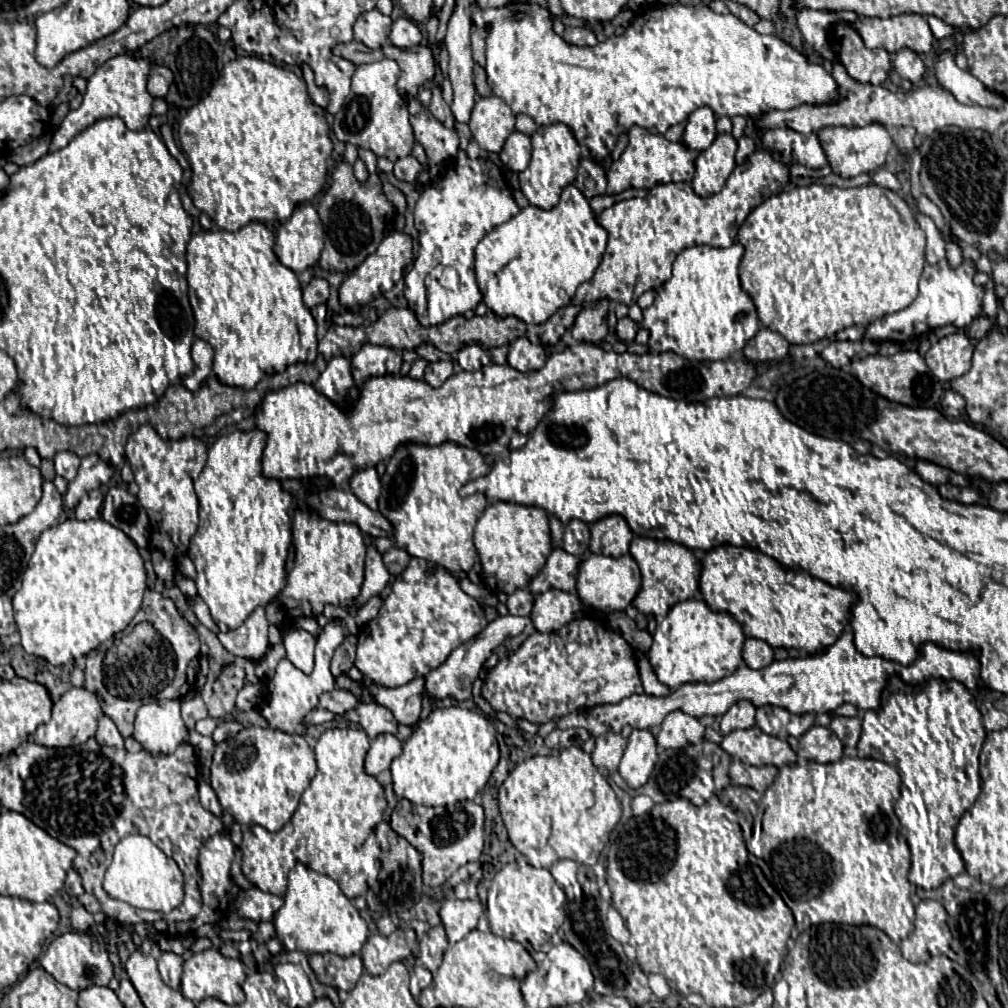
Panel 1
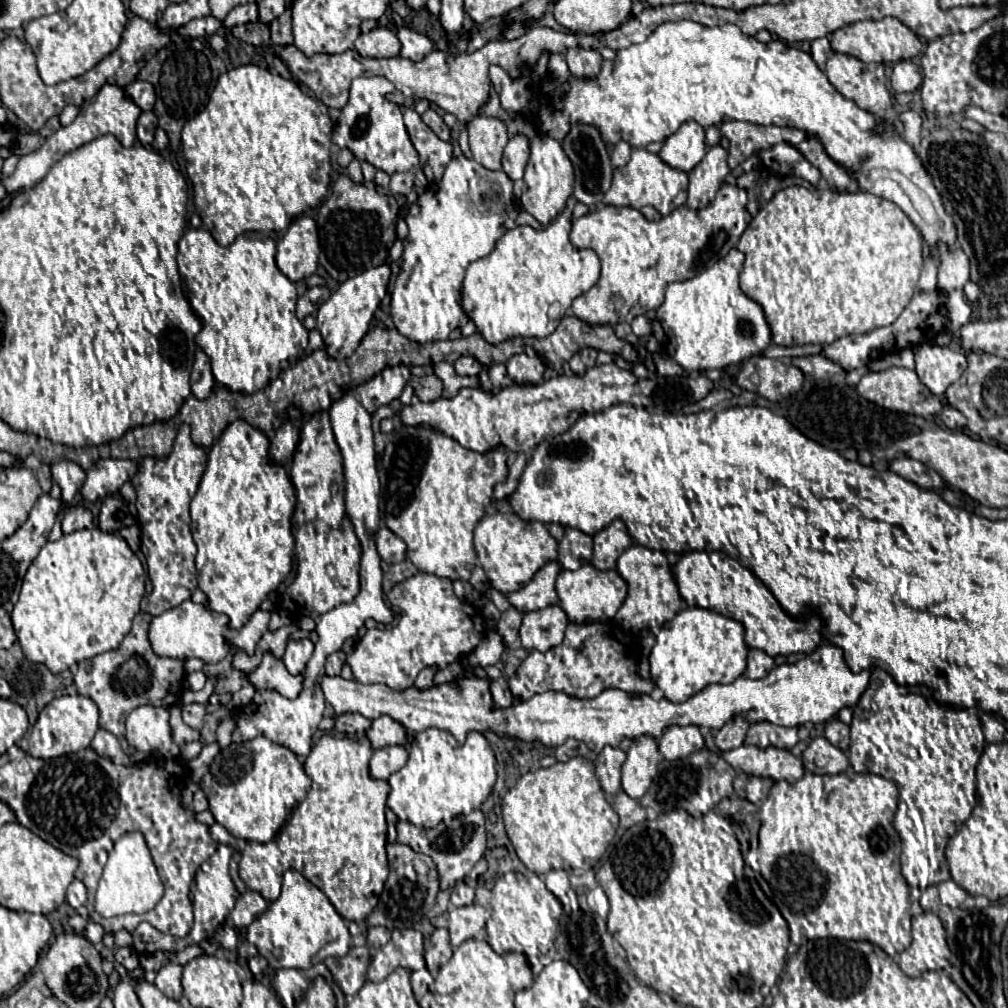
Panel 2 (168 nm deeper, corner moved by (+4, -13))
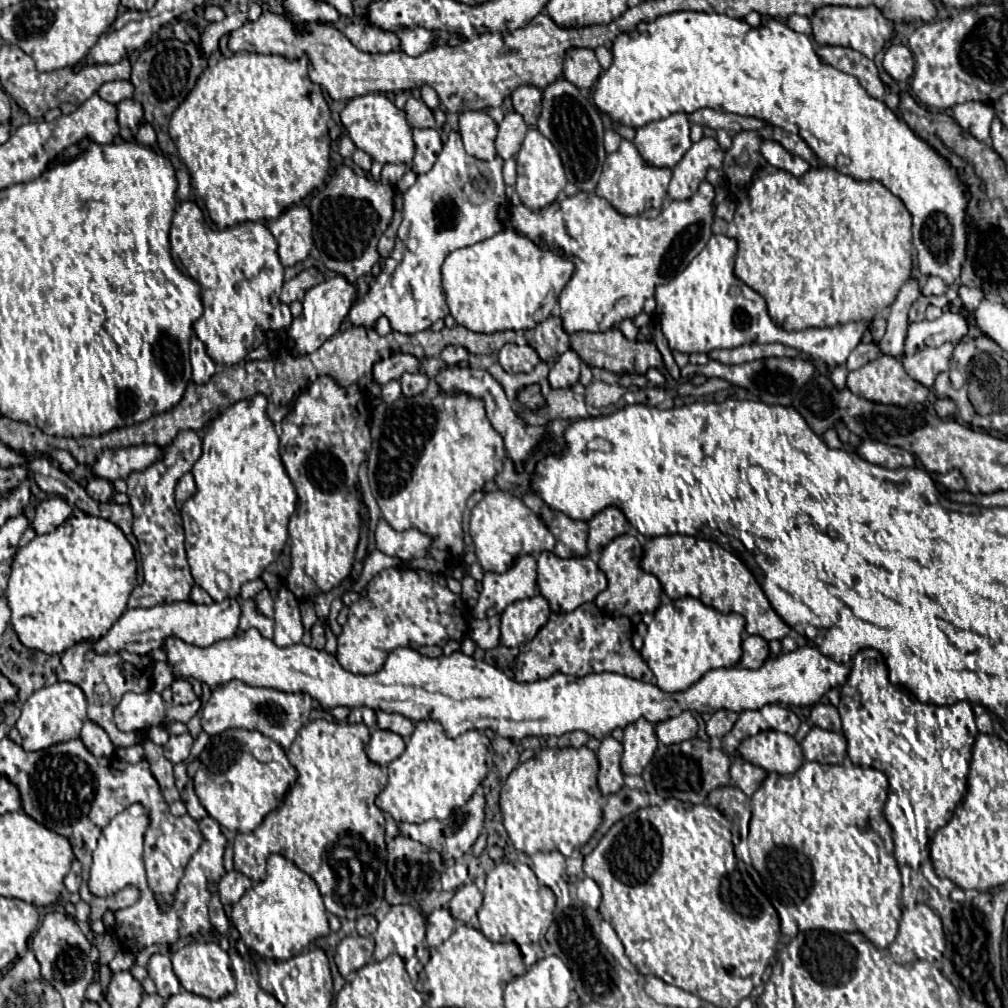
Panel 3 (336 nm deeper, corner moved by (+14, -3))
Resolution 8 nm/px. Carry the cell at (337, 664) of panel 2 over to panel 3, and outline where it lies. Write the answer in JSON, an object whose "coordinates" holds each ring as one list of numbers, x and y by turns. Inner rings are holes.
{"coordinates":[[314,623,314,627,312,627,312,647,322,651,324,645,326,645,326,633,324,633,324,627,322,627,320,623]]}

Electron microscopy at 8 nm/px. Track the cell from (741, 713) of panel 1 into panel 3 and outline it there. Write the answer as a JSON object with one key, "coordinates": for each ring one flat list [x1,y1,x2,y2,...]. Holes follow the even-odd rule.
{"coordinates":[[720,709,720,711,716,711,716,713,710,717,710,721,706,723,706,733,708,733,710,737,724,737,724,735,734,727,736,719,738,719,738,713]]}

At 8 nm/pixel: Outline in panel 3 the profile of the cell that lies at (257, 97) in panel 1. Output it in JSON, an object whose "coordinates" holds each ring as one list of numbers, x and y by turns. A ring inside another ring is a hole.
{"coordinates":[[236,53,206,67,188,99,170,119,170,135,190,171,194,201,216,229,244,221,270,221,318,187,330,167,330,109,322,89,308,79,308,57,288,61,280,55]]}

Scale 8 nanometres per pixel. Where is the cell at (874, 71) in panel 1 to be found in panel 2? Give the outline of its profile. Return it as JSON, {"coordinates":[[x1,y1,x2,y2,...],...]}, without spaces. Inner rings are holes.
{"coordinates":[[834,53,826,61,824,69,828,81,844,95,850,97,858,107,874,113,876,117,882,117,888,107,892,107,892,95,886,89,886,75,884,75,884,65,868,65,864,61,858,61,856,57,844,55,844,53]]}

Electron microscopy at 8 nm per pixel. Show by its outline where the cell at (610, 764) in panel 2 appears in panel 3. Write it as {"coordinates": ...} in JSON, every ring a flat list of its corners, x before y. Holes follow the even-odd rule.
{"coordinates":[[604,737,596,753,598,763,600,763,598,787,602,795,616,793,624,785,624,775,620,769,620,755,622,755,622,743,618,743,614,737]]}

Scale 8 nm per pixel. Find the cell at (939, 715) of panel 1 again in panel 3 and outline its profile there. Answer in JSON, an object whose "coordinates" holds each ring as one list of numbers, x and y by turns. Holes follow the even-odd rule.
{"coordinates":[[862,649,852,663,848,681,840,687,840,719,842,733,848,741,848,757,854,765,874,767,888,777,889,790,884,806,884,815,892,827,894,841,893,855,899,866,910,865,918,869,922,861,930,857,930,839,936,829,946,825,954,815,954,809,966,793,968,765,972,757,972,745,976,741,978,729,974,723,974,713,968,701,958,701,954,705,926,705,920,703,908,689,896,687,888,681,888,669,884,657,876,649]]}

